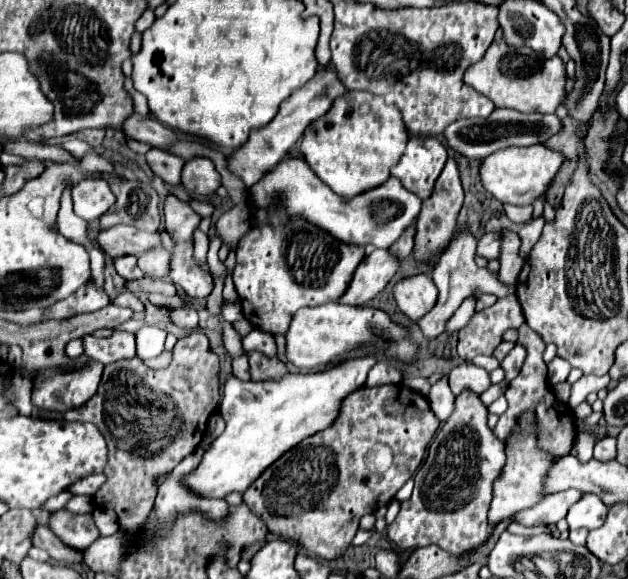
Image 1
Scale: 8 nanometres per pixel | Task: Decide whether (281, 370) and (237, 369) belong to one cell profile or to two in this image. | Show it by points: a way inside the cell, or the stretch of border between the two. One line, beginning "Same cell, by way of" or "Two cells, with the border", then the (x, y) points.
Two cells, with the border (247, 355), (249, 360), (249, 371), (251, 379)

